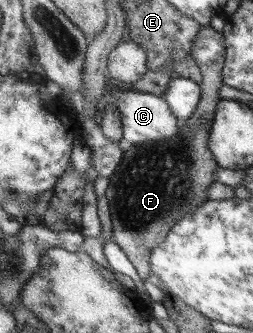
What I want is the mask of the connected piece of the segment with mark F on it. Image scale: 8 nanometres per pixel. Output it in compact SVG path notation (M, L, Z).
M202 26L194 42L193 56L202 71L202 102L194 115L181 124L179 139L169 139L153 145L131 145L123 151L120 162L109 178L106 189L111 212L112 239L133 261L139 277L153 278L149 247L161 243L170 229L187 214L191 214L208 200L207 189L216 181L217 160L210 151L210 132L215 111L222 101L222 71L225 69L225 36L211 26Z

